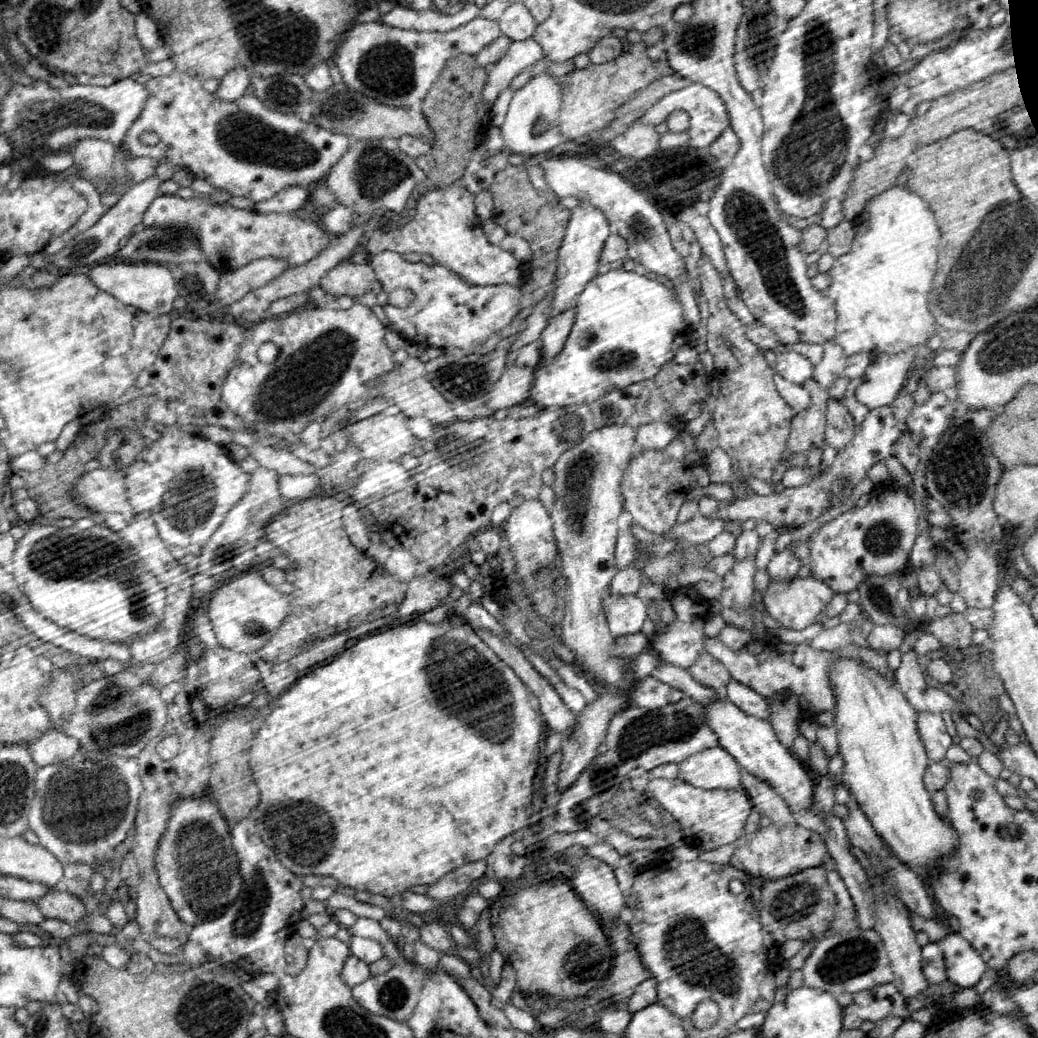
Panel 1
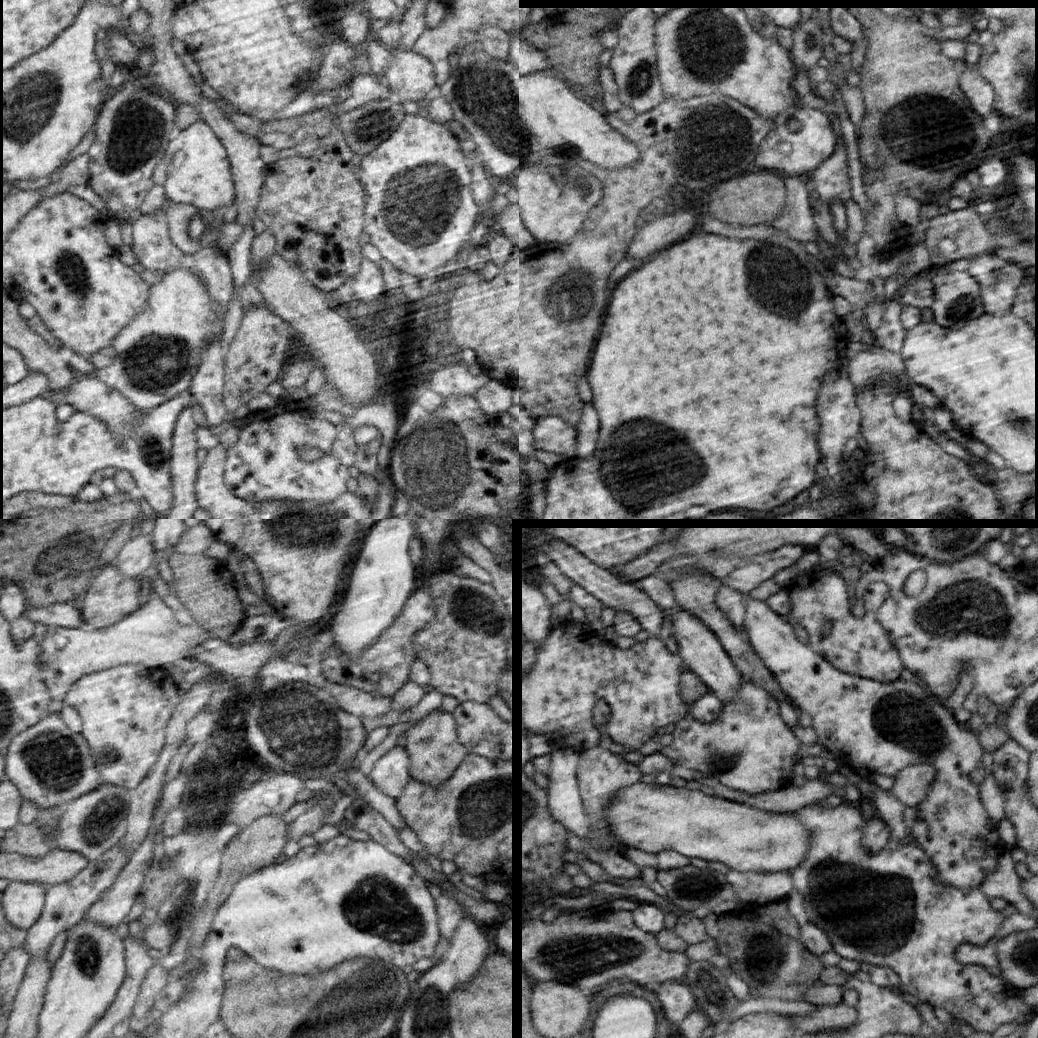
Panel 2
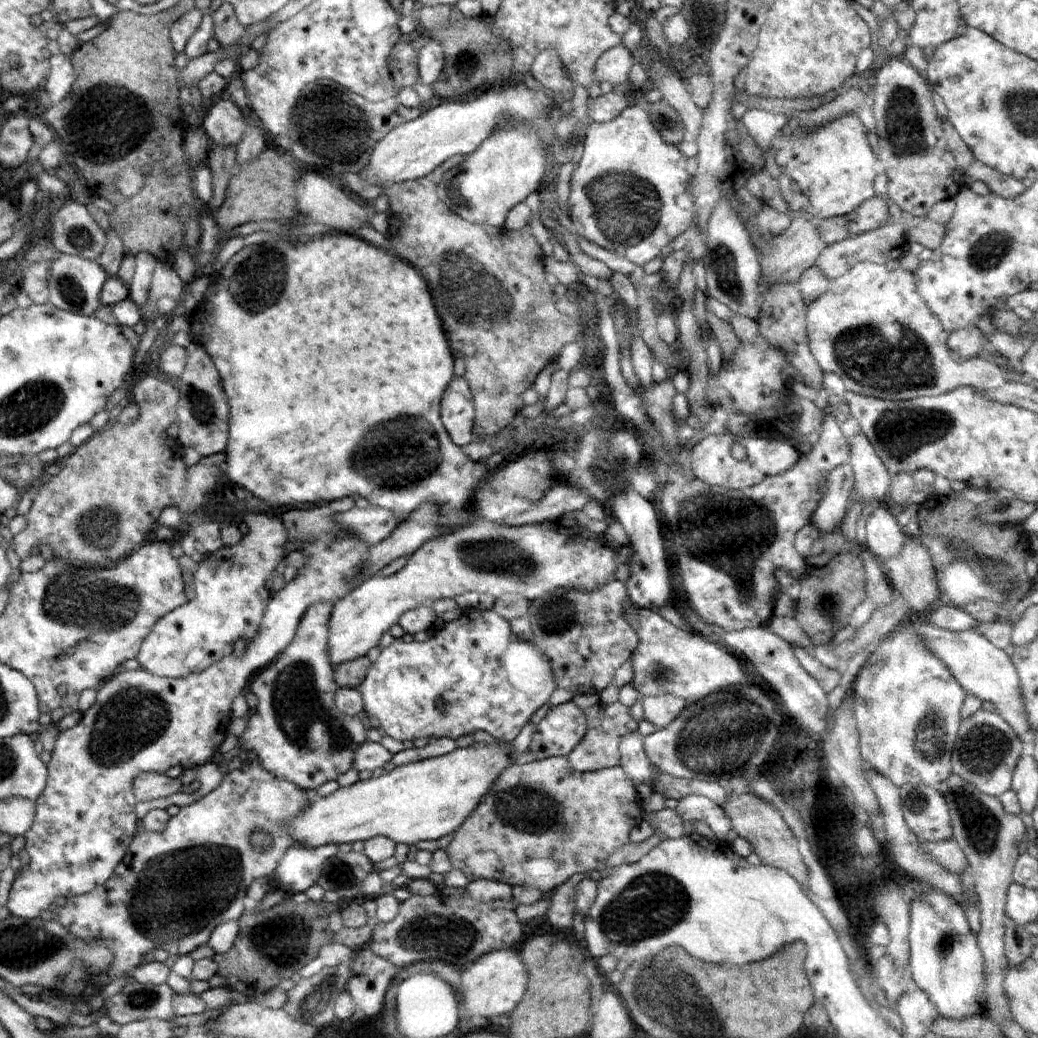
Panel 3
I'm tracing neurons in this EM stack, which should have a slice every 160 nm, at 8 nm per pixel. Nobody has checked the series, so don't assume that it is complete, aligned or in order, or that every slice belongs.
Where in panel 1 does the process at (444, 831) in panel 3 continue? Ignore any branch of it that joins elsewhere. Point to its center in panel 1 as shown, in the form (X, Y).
(884, 761)

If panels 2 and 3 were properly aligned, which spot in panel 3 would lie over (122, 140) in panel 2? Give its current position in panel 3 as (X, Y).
(917, 141)

